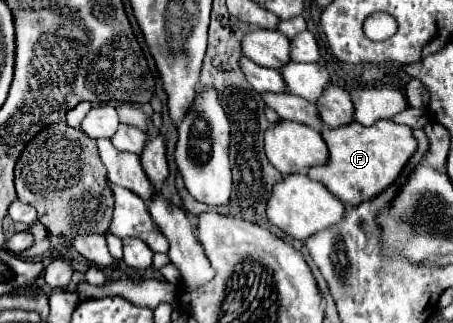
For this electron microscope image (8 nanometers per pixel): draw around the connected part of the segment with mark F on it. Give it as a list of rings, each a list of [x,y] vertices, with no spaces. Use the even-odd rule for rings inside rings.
[[[380,119],[370,127],[356,121],[352,121],[352,125],[342,125],[340,129],[324,127],[322,137],[328,145],[328,165],[308,169],[308,177],[322,181],[346,205],[358,205],[372,199],[376,193],[394,183],[408,157],[416,151],[412,129],[406,125],[396,125],[390,119]]]

